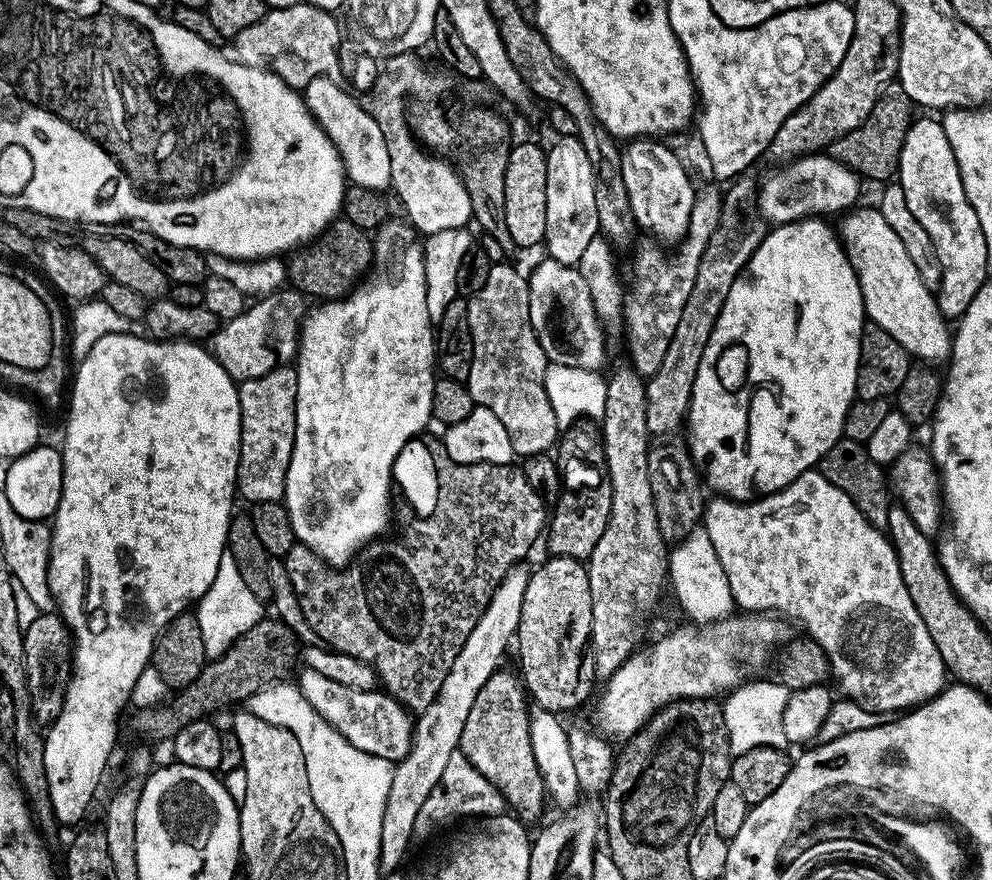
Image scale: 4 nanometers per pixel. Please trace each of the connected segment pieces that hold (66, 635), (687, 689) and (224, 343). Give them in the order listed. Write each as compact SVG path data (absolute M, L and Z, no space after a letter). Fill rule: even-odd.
M55 611L39 613L30 628L24 632L26 682L32 703L32 717L35 718L37 725L51 726L58 718L58 714L62 714L73 647L72 634L68 630L68 624Z
M733 614L728 617L727 620L715 620L712 624L701 624L699 626L688 626L692 628L676 628L673 630L669 636L664 636L661 638L657 644L652 644L648 649L645 647L643 650L637 650L632 653L632 656L626 663L624 663L621 668L615 672L610 677L607 677L606 683L608 684L604 688L604 693L600 696L600 701L596 704L596 716L600 719L600 728L599 731L603 733L605 737L609 741L617 742L616 740L620 740L619 742L627 742L632 739L633 736L636 735L637 732L640 731L641 728L644 727L645 724L648 723L649 720L652 719L653 716L656 715L660 709L664 708L668 704L671 704L677 700L702 700L705 698L715 697L717 694L715 692L721 692L721 694L727 693L729 690L737 687L745 679L744 676L744 668L739 664L736 660L760 660L764 656L764 651L767 648L772 648L776 643L779 642L780 639L784 636L784 624L785 621L783 619L777 618L772 614L740 614L744 616L739 616L739 614Z
M285 286L278 292L249 303L244 312L233 320L223 321L220 329L208 337L206 347L232 380L243 382L250 378L262 378L270 374L270 370L291 365L295 361L300 347L300 325L309 308L304 293Z

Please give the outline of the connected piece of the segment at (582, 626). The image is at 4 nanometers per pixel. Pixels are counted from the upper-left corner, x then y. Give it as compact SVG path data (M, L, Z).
M552 556L537 572L529 575L518 633L518 672L535 707L563 714L578 707L591 694L592 683L598 680L591 639L592 599L588 569L581 561L569 556Z

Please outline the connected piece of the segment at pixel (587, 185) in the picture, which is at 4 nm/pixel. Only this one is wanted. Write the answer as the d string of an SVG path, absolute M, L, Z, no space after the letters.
M562 136L553 139L552 148L547 149L546 162L546 234L543 247L551 259L563 264L579 265L582 254L586 254L586 246L597 239L600 232L598 222L598 205L594 203L594 170L590 166L590 158L586 158L586 150L576 136Z

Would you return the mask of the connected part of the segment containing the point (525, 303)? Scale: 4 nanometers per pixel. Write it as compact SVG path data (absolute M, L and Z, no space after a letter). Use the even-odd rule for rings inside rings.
M493 263L490 275L486 277L486 286L482 286L482 290L478 290L478 294L468 300L468 317L470 334L474 338L474 358L466 383L473 405L490 410L490 414L495 414L498 422L506 426L512 451L517 457L527 458L547 453L548 447L557 443L558 429L554 410L544 389L544 372L550 362L534 334L534 326L530 326L530 290L527 279L519 275L511 263Z

